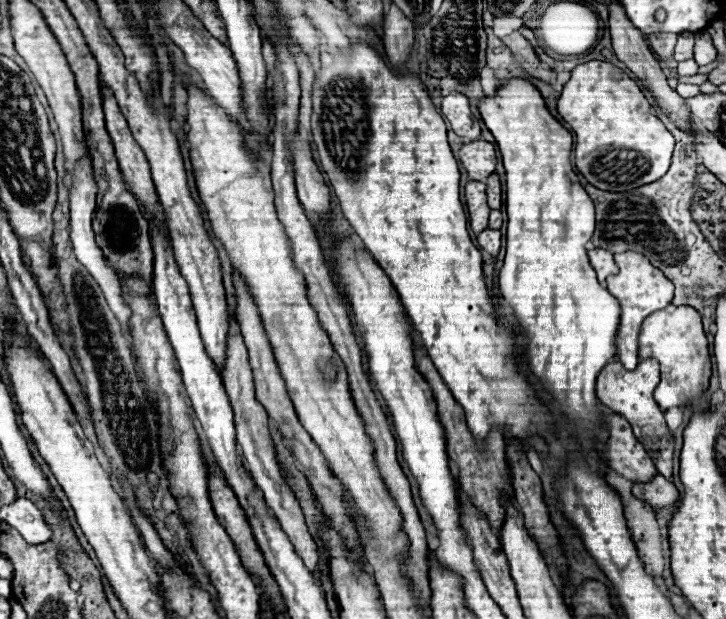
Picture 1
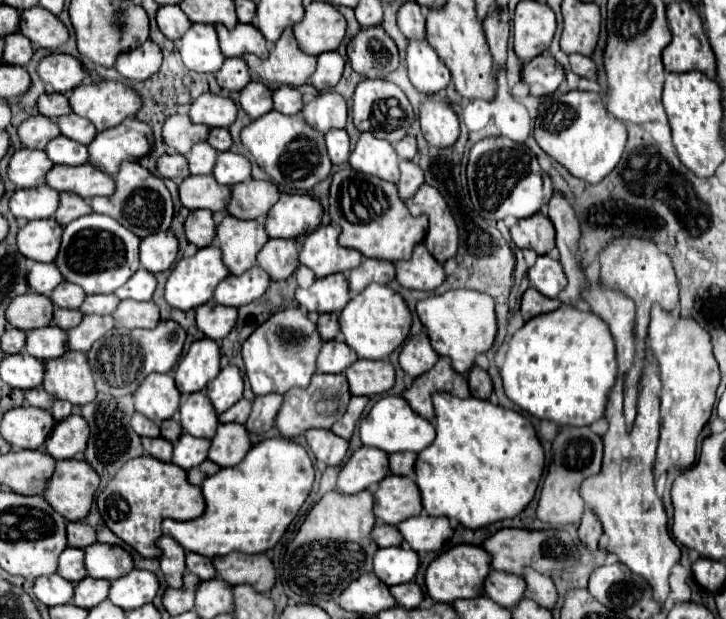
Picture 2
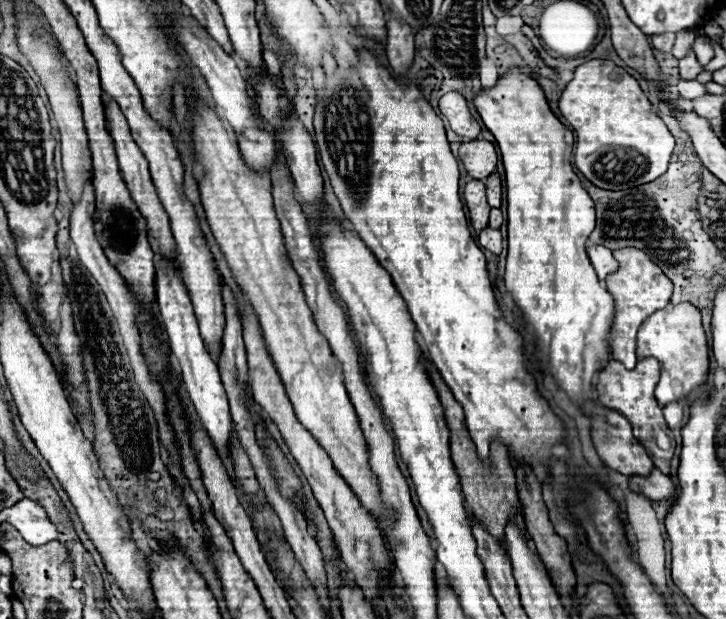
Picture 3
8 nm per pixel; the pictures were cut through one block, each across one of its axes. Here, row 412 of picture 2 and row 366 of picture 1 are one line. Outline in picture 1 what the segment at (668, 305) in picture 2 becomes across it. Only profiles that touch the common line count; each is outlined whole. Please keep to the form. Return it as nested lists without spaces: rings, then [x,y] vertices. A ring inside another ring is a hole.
[[[620,252],[614,254],[616,264],[620,268],[618,274],[608,276],[608,290],[612,296],[620,302],[620,324],[616,334],[616,360],[624,364],[626,370],[634,370],[638,366],[638,334],[640,326],[646,316],[650,316],[656,310],[666,308],[674,298],[674,284],[656,268],[650,264],[648,258],[644,258],[640,252]]]

